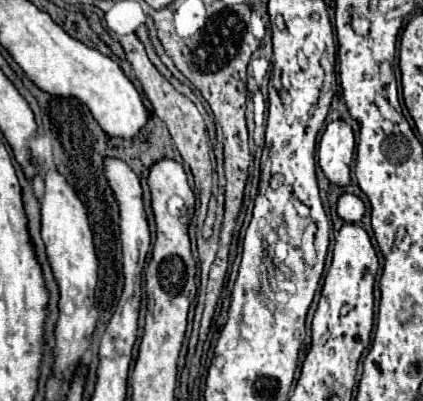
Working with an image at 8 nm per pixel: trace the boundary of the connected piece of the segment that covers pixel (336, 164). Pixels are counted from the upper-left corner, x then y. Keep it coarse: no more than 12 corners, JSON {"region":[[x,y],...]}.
{"region":[[332,121],[318,147],[324,177],[350,177],[354,131]]}

